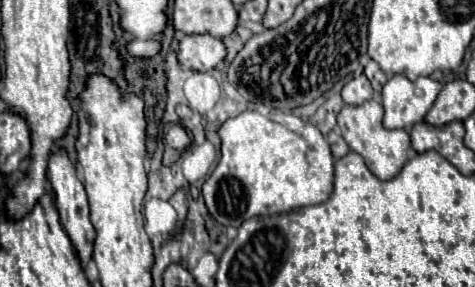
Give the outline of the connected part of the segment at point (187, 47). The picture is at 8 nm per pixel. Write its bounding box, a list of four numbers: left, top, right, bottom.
[178,34,226,70]

